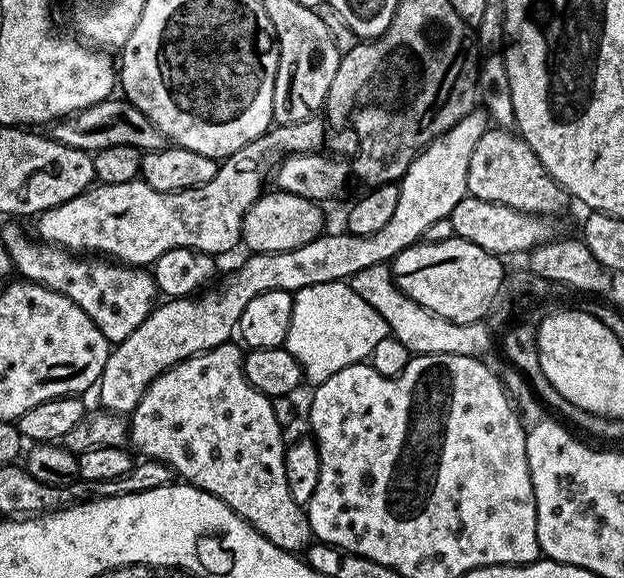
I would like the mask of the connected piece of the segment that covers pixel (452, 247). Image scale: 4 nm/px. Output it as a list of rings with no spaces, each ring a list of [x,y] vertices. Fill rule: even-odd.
[[[453,237],[435,243],[419,241],[414,246],[404,249],[392,260],[392,274],[395,285],[412,301],[424,305],[424,309],[453,323],[477,323],[489,316],[494,300],[502,291],[502,263],[503,260],[499,256],[480,249],[480,245],[472,245],[468,241]]]

